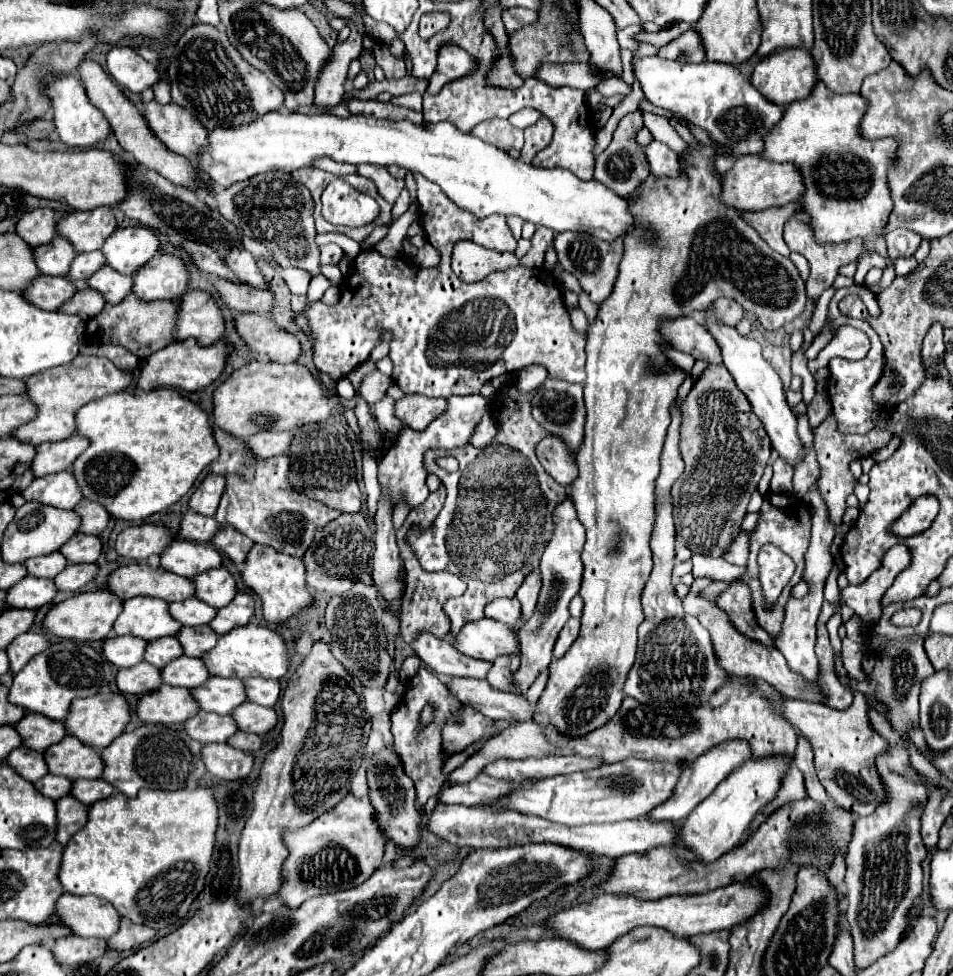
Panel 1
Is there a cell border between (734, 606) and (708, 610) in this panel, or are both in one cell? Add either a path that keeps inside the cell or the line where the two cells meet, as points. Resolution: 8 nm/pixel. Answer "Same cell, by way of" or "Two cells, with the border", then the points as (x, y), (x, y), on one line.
Two cells, with the border (716, 599), (717, 606), (727, 613), (731, 624), (741, 634), (766, 645), (773, 644)

